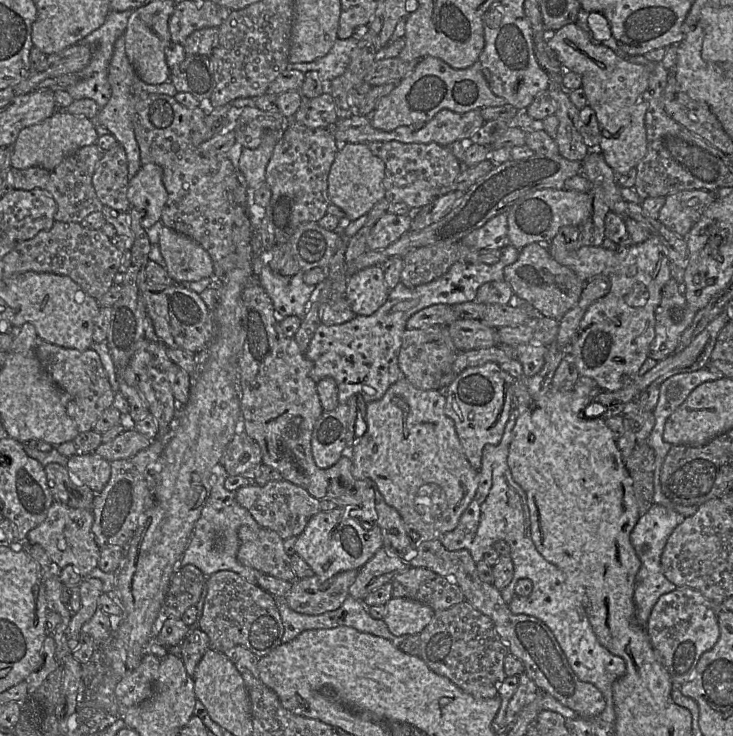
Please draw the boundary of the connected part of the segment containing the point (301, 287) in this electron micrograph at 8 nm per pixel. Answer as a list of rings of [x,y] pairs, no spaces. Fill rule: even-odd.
[[[265,255],[253,258],[253,273],[259,276],[260,283],[270,297],[275,312],[279,318],[298,316],[303,319],[310,308],[310,298],[318,288],[316,285],[308,285],[303,279],[304,271],[300,270],[294,276],[282,276],[271,269]]]

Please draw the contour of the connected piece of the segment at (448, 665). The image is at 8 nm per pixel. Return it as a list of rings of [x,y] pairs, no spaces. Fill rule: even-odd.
[[[464,600],[448,609],[434,611],[431,622],[420,636],[420,657],[436,674],[447,677],[462,691],[478,699],[490,699],[498,695],[498,690],[506,675],[504,659],[509,653],[506,643],[496,631],[493,621]]]

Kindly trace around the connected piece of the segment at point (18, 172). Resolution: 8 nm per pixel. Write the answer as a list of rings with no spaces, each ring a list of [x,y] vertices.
[[[96,143],[84,146],[71,153],[54,169],[48,170],[41,167],[16,169],[11,167],[9,178],[17,190],[42,189],[49,193],[57,204],[54,220],[59,222],[81,221],[89,214],[101,211],[104,205],[98,199],[92,184],[92,177],[96,166],[102,159],[104,152]]]

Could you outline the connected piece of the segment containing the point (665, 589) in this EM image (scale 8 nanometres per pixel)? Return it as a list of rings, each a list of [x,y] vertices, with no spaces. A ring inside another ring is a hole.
[[[653,504],[644,515],[640,516],[630,534],[631,543],[641,561],[641,567],[635,579],[635,590],[633,595],[636,610],[635,619],[636,622],[645,629],[650,613],[659,598],[677,589],[677,586],[671,583],[663,574],[661,556],[669,536],[684,519],[685,518],[681,514],[673,509],[660,504]]]

